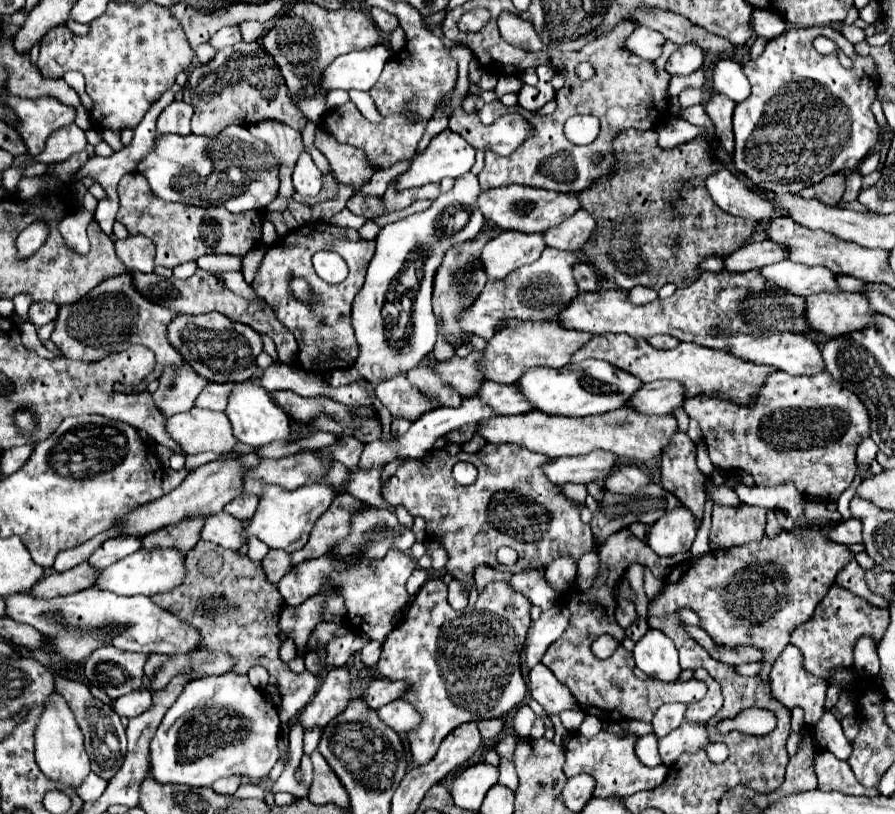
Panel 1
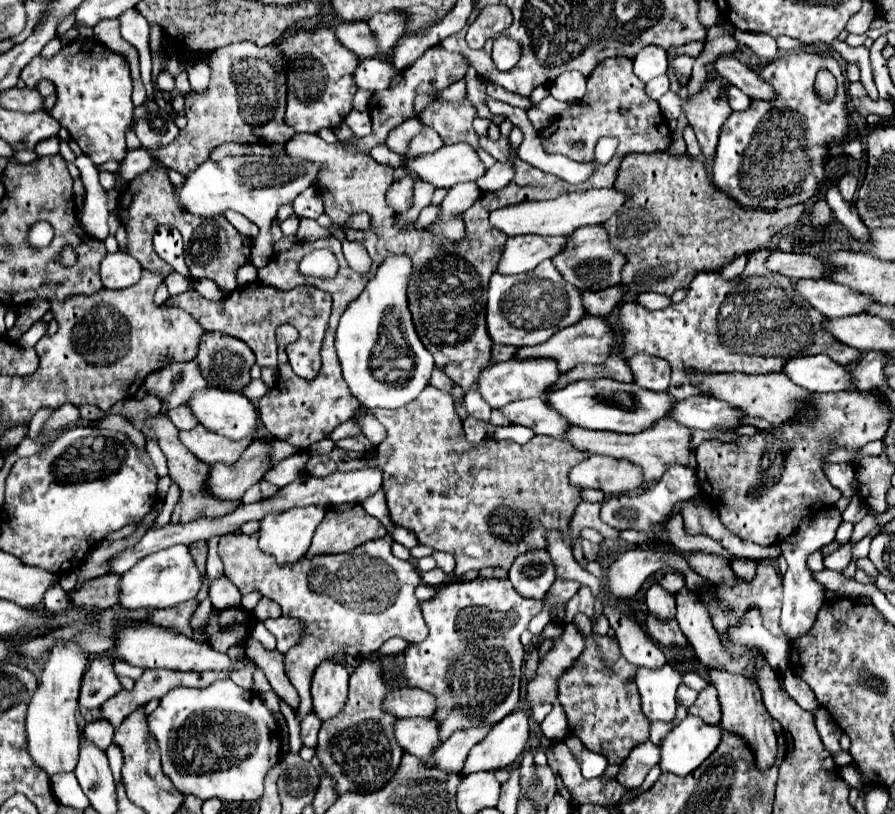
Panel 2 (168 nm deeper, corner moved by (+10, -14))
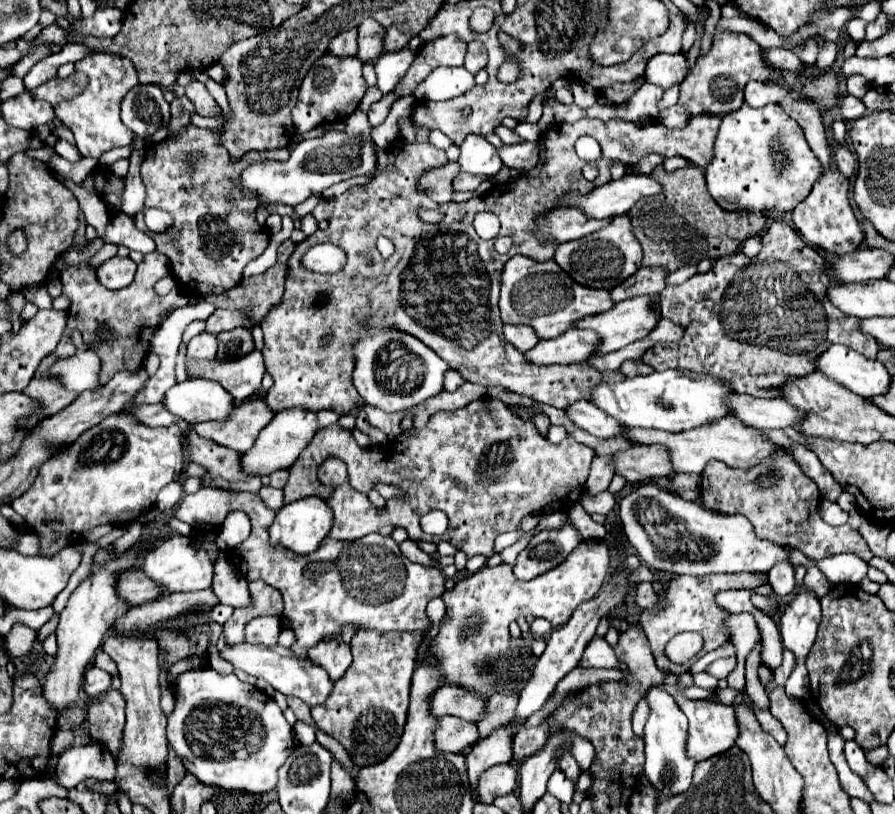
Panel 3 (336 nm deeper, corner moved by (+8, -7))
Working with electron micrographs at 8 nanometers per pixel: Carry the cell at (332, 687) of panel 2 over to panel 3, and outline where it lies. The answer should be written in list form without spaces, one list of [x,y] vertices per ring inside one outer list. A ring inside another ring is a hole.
[[[332,639],[332,641],[320,641],[318,645],[314,645],[308,653],[310,661],[314,661],[314,665],[326,669],[326,673],[330,673],[330,679],[336,683],[346,669],[350,667],[352,661],[352,653],[350,647],[346,643],[342,643],[340,639]]]

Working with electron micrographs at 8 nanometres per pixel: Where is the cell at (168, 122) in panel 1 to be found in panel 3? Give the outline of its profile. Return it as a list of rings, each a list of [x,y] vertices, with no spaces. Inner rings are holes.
[[[136,85],[122,99],[122,121],[142,139],[150,139],[170,121],[170,105],[158,85]]]

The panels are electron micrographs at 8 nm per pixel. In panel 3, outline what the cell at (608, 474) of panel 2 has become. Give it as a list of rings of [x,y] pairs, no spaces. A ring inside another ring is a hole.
[[[632,445],[630,449],[618,451],[612,457],[612,465],[614,471],[626,479],[626,483],[642,483],[646,479],[654,479],[654,477],[668,477],[672,473],[670,461],[668,461],[668,453],[664,447],[658,445]]]

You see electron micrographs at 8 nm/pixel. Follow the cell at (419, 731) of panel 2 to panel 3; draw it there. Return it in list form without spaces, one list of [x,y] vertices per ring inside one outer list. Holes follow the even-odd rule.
[[[438,717],[438,729],[434,729],[434,743],[444,753],[460,753],[478,741],[476,725],[458,717]]]

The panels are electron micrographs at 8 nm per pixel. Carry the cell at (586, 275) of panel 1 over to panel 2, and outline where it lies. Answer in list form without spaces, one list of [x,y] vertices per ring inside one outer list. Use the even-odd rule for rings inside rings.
[[[612,286],[598,292],[584,292],[584,306],[592,316],[608,316],[624,298],[622,286]]]

